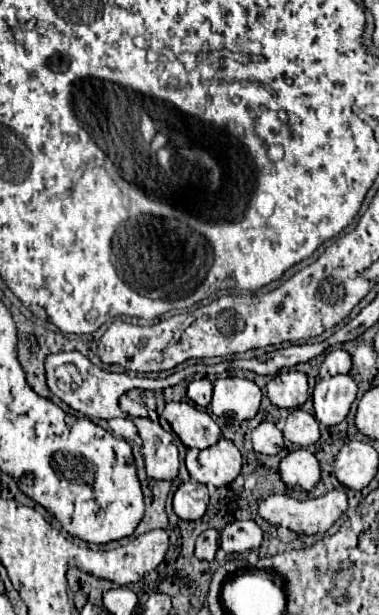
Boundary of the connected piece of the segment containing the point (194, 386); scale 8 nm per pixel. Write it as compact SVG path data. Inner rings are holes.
M208 377L194 379L188 385L188 397L200 407L208 407L212 401L212 381Z

